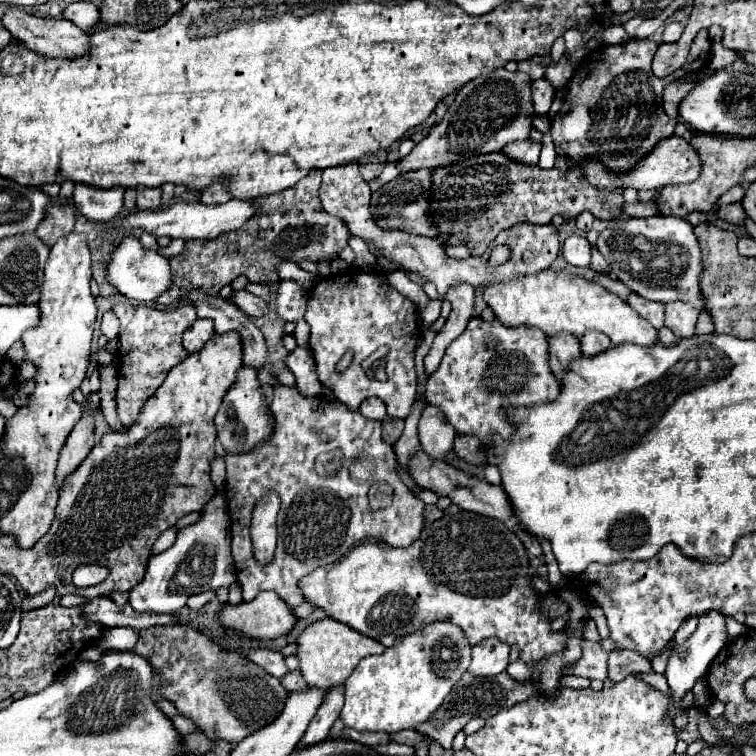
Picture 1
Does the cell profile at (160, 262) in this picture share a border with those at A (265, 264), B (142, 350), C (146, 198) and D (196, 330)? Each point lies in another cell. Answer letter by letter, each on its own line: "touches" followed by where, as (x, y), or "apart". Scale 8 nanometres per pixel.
A: touches (170, 283)
B: touches (139, 302)
C: apart
D: apart

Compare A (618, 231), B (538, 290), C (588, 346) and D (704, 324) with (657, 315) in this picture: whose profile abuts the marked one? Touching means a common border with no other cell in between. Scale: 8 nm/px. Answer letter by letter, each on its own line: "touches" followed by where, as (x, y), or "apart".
A: touches (647, 298)
B: touches (640, 315)
C: apart
D: apart

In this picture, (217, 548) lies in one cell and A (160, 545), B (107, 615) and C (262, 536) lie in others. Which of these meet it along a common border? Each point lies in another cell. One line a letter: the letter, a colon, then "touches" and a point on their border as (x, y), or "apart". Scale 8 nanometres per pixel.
A: touches (168, 547)
B: touches (150, 611)
C: apart

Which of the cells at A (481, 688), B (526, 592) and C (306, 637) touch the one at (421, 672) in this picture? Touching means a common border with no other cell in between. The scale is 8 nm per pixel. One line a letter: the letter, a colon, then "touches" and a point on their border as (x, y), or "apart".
A: touches (442, 701)
B: touches (430, 623)
C: touches (360, 661)

